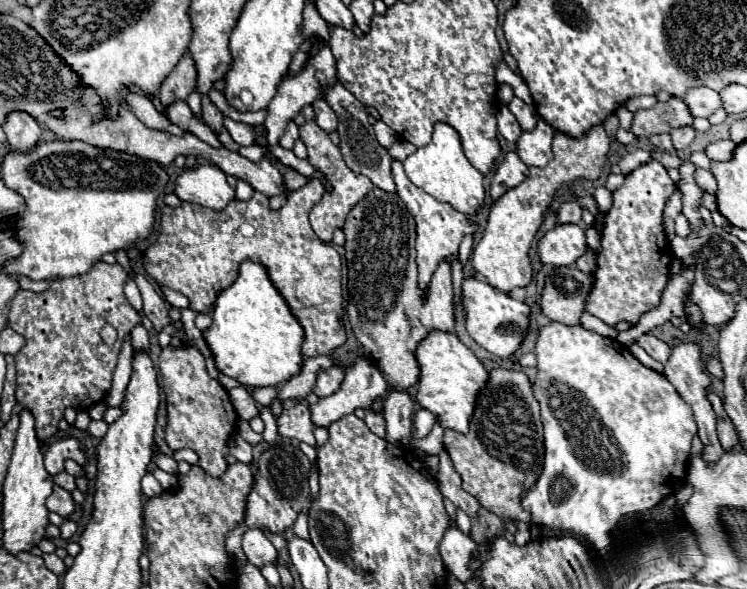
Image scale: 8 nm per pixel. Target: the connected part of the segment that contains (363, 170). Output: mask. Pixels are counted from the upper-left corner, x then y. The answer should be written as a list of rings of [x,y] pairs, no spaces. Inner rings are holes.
[[[340,83],[322,87],[322,93],[324,93],[324,99],[328,101],[328,105],[334,109],[334,113],[338,117],[338,129],[336,131],[340,133],[340,151],[342,151],[344,163],[354,173],[366,175],[376,187],[380,187],[384,191],[394,191],[394,181],[392,181],[392,175],[390,175],[390,161],[392,159],[390,159],[388,151],[376,141],[374,129],[368,121],[366,107],[348,89],[344,89]]]

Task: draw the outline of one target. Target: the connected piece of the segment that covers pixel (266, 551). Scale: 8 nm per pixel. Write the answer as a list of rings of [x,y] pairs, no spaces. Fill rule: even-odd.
[[[250,529],[244,533],[242,549],[248,557],[248,561],[256,567],[264,567],[268,563],[276,563],[276,549],[260,529]]]

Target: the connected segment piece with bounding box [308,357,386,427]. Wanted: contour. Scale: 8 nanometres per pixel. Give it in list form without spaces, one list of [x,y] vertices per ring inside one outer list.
[[[358,357],[358,359],[354,361],[354,365],[352,365],[350,369],[346,369],[346,377],[344,377],[344,381],[342,381],[342,385],[340,385],[340,389],[338,389],[336,393],[332,393],[332,395],[328,395],[328,397],[322,397],[322,399],[320,399],[318,403],[314,403],[314,405],[308,405],[308,409],[310,409],[310,419],[312,419],[312,423],[314,423],[316,427],[328,427],[330,423],[342,419],[344,415],[354,413],[354,409],[358,409],[358,407],[362,407],[364,411],[368,411],[370,405],[372,405],[372,401],[374,401],[376,397],[382,397],[384,393],[386,393],[386,381],[384,381],[382,373],[380,373],[368,359]]]

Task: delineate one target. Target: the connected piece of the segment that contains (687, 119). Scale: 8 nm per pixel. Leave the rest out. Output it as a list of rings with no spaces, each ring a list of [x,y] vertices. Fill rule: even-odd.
[[[672,97],[666,103],[656,103],[650,109],[634,113],[630,133],[634,137],[650,137],[654,133],[670,133],[678,125],[692,125],[692,115],[686,109],[686,103],[678,97]]]

